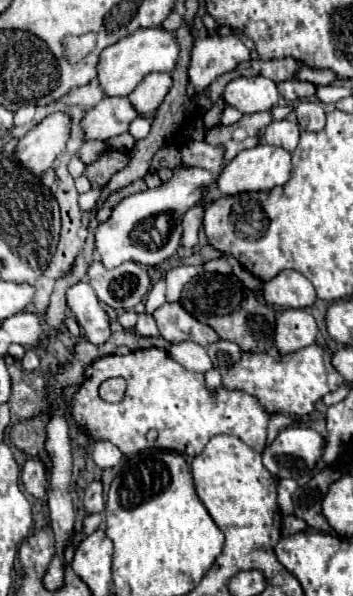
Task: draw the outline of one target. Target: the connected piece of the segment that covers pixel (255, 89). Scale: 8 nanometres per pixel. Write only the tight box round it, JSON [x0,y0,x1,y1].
[224,76,280,114]

